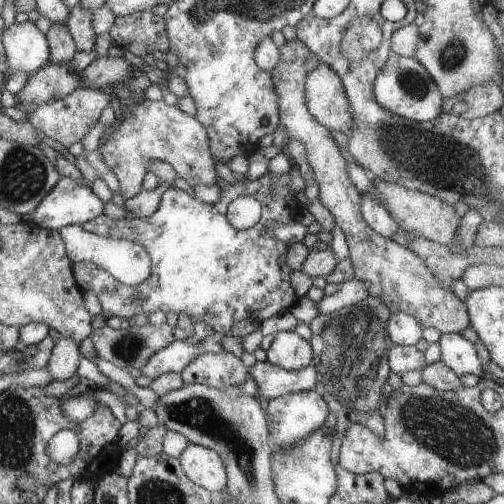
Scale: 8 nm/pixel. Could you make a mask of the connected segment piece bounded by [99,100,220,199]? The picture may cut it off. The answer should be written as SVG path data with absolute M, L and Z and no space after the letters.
M144 100L138 103L129 115L118 118L114 128L103 138L99 152L103 161L118 178L118 192L127 199L131 199L142 190L142 179L151 160L167 162L177 172L177 177L188 181L191 186L212 186L220 180L216 175L216 163L209 147L206 128L196 117L162 100Z

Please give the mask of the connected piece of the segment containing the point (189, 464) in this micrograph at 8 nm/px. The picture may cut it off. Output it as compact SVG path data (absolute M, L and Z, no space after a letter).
M189 443L181 452L179 461L186 476L198 486L213 493L225 488L227 470L220 455L214 450Z

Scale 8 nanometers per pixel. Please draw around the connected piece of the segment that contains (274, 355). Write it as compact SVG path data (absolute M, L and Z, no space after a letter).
M280 331L274 337L266 351L268 363L293 371L311 366L313 350L308 338L294 331Z

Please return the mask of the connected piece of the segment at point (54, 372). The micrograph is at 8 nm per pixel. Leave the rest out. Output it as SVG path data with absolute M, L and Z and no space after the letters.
M61 337L54 345L48 359L48 372L54 381L63 381L75 376L82 355L73 339Z

